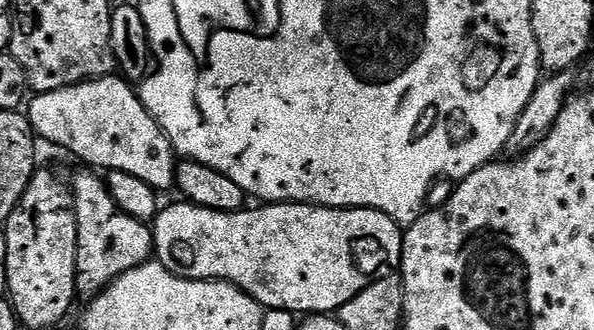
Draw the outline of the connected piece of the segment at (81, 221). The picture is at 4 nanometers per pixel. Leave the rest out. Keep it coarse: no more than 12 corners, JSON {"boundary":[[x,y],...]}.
{"boundary":[[96,171],[71,180],[77,291],[150,263],[152,227]]}

